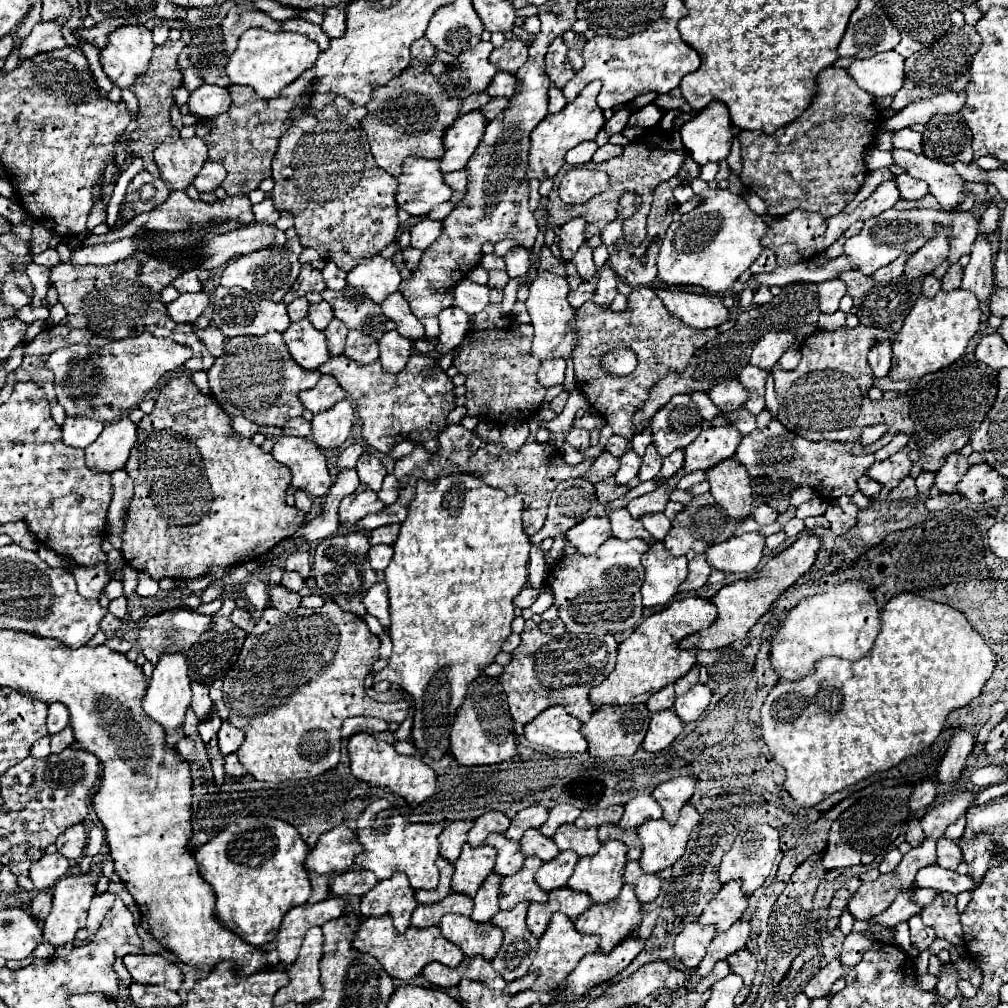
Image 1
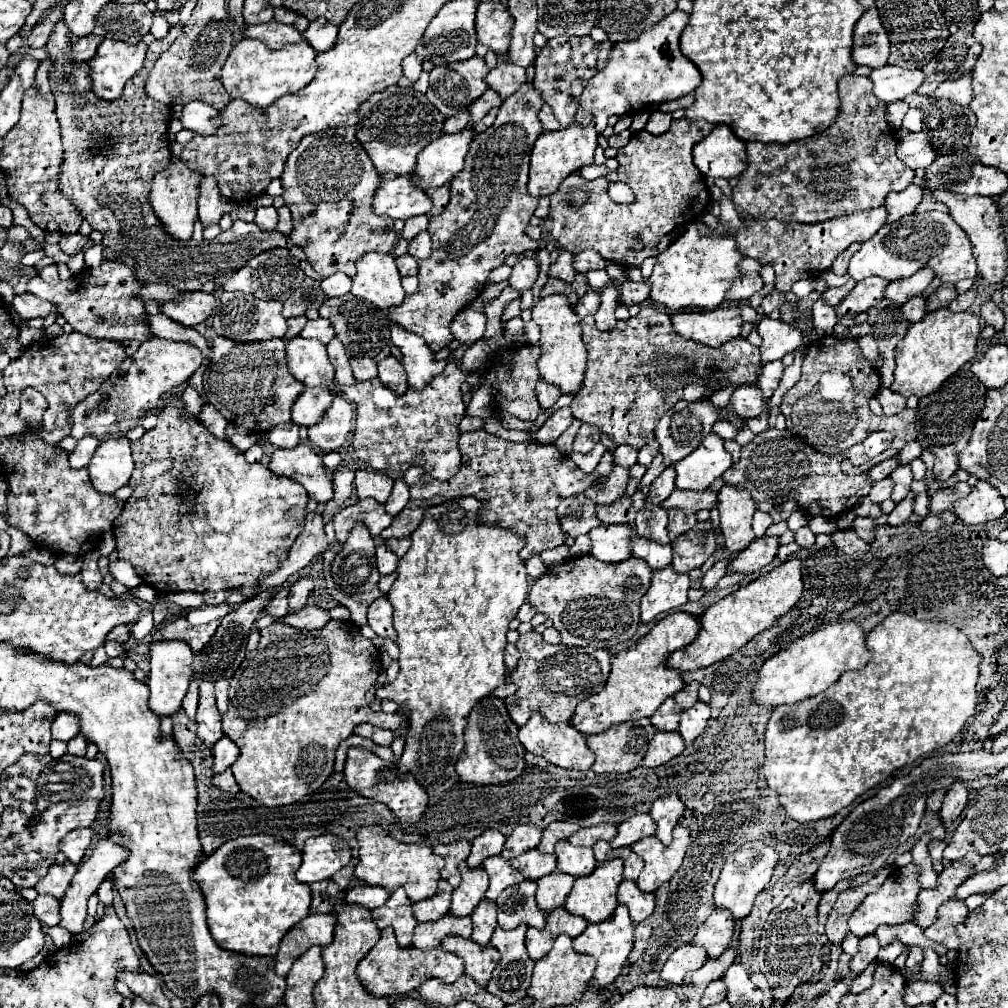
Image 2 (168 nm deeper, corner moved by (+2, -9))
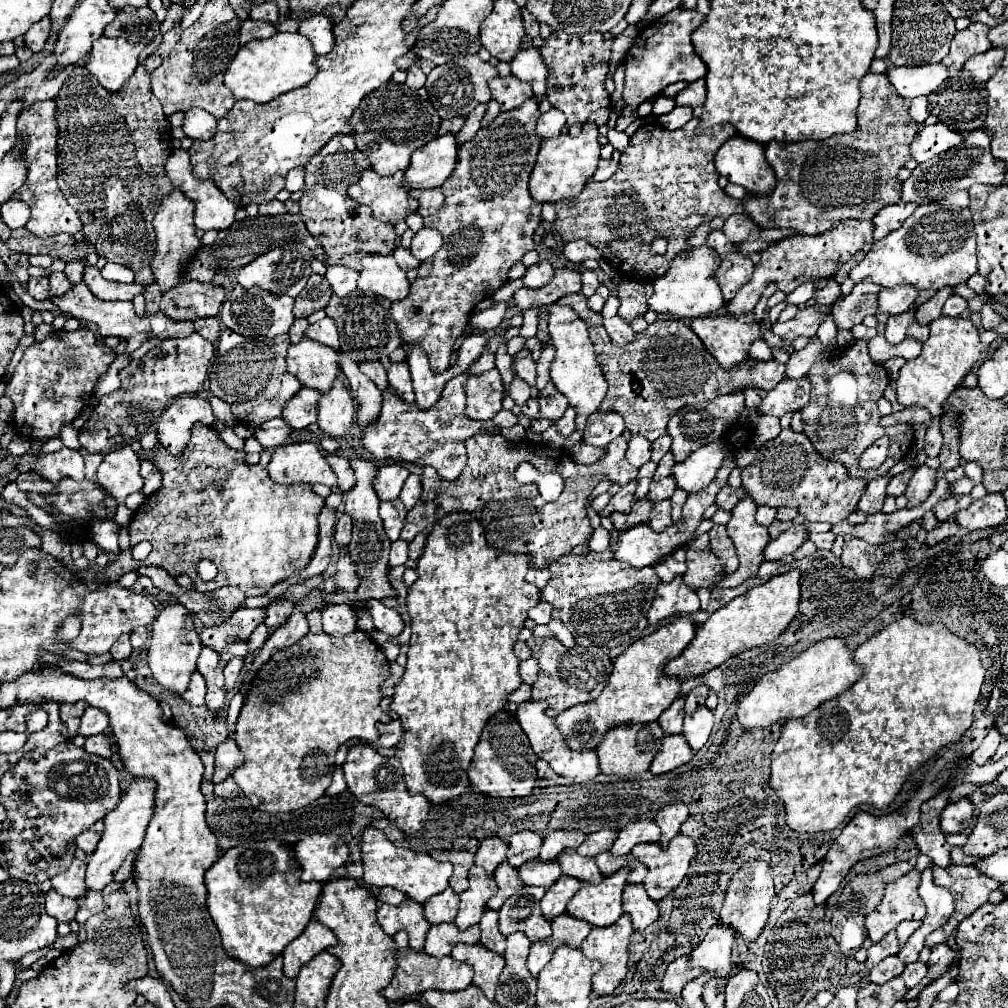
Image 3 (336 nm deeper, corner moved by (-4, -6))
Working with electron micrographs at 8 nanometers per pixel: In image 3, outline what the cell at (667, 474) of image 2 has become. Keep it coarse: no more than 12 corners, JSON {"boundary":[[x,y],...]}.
{"boundary":[[674,476],[650,484],[648,498],[660,502],[676,490]]}

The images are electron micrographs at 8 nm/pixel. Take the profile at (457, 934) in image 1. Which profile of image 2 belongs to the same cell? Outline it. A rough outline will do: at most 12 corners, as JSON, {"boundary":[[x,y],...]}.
{"boundary":[[446,937],[440,947],[462,957],[466,975],[488,985],[500,959],[490,945]]}

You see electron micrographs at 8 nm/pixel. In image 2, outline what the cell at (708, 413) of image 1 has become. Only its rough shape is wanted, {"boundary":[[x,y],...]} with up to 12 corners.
{"boundary":[[728,420],[712,428],[723,439],[733,440],[738,430]]}

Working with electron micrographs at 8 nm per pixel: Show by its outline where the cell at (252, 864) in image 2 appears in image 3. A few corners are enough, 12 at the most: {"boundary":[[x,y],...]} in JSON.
{"boundary":[[276,840],[226,850],[206,872],[230,958],[274,960],[322,884]]}

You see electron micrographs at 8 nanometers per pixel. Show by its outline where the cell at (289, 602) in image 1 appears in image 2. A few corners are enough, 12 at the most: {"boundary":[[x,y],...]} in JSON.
{"boundary":[[304,607],[282,619],[296,629],[322,629],[326,609]]}

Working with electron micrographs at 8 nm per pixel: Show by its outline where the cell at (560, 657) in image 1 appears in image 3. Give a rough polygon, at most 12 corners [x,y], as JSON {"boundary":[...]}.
{"boundary":[[526,644],[540,666],[532,702],[556,718],[596,700],[612,674],[604,648]]}

